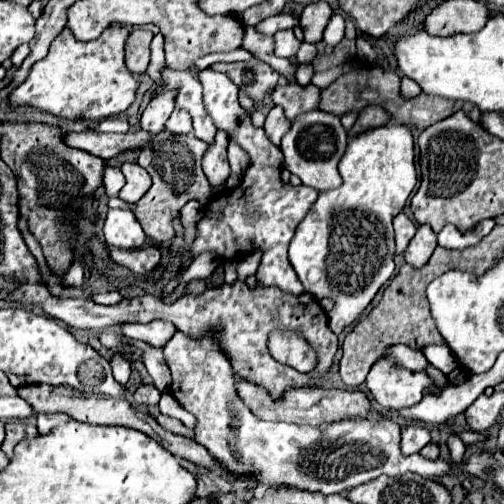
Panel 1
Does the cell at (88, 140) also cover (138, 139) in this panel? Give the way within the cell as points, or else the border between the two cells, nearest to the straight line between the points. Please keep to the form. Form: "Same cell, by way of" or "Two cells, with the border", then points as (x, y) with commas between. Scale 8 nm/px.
Same cell, by way of (113, 141)

